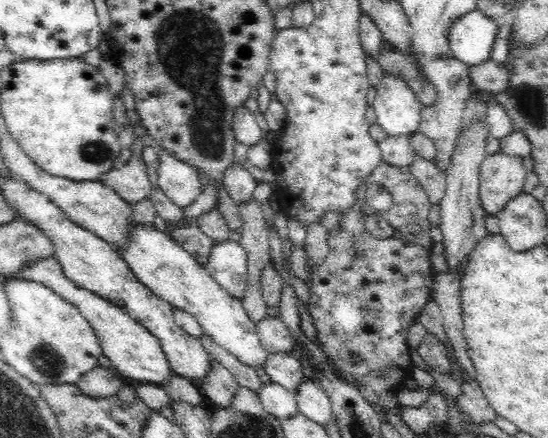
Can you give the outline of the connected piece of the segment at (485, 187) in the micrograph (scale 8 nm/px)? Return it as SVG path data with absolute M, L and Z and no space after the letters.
M495 153L484 156L478 168L479 197L487 215L498 214L513 198L523 193L527 171L518 156Z

